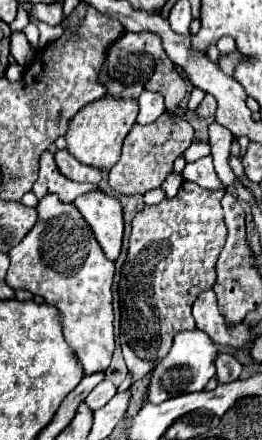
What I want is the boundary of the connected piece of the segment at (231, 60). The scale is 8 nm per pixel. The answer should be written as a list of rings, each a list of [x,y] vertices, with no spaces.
[[[232,52],[232,54],[220,54],[220,58],[218,58],[218,66],[228,74],[228,76],[232,76],[232,72],[234,72],[234,68],[236,68],[236,64],[240,62],[240,60],[244,60],[244,56],[240,54],[240,52]]]

